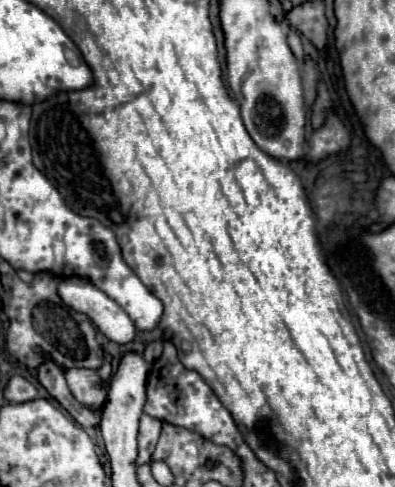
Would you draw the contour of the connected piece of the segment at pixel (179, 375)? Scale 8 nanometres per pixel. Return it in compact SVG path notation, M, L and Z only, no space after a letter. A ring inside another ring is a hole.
M170 343L164 345L162 357L156 359L150 367L150 373L148 373L148 399L146 399L146 405L144 405L144 413L150 415L150 417L156 417L156 419L162 419L166 423L184 427L188 431L200 433L204 439L208 439L216 445L230 447L236 455L238 455L238 449L248 449L248 445L244 443L242 433L238 431L238 427L232 421L226 407L218 401L214 391L204 383L204 379L196 371L186 369L178 361L176 349Z

